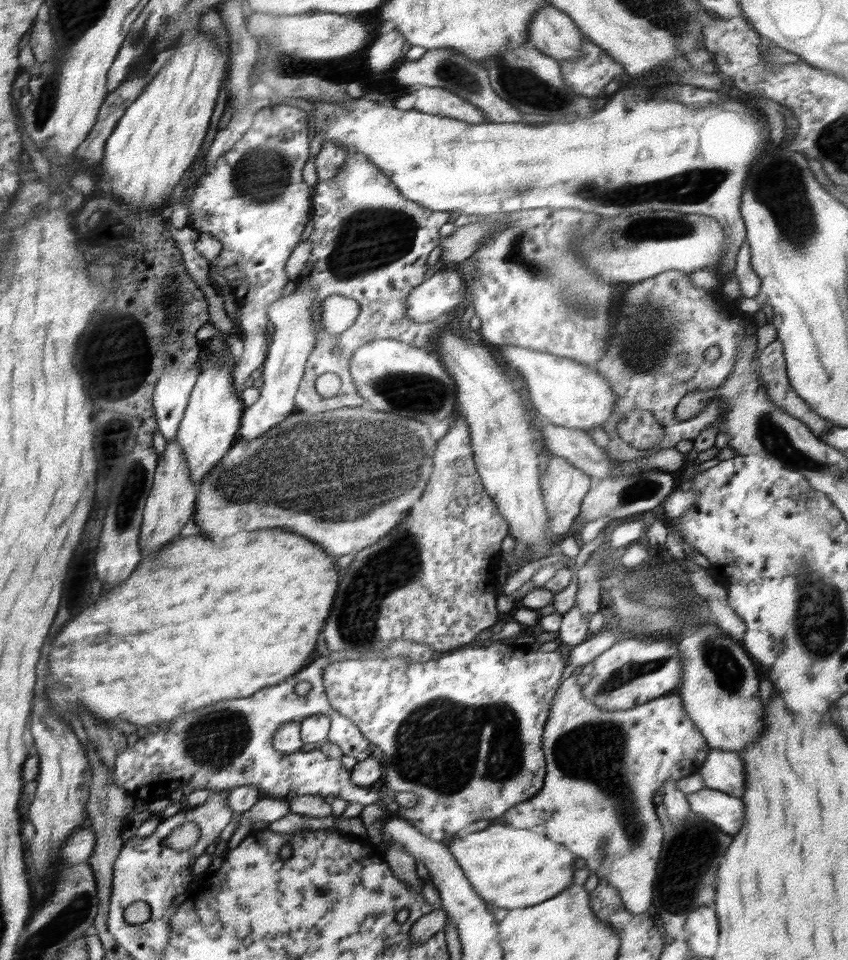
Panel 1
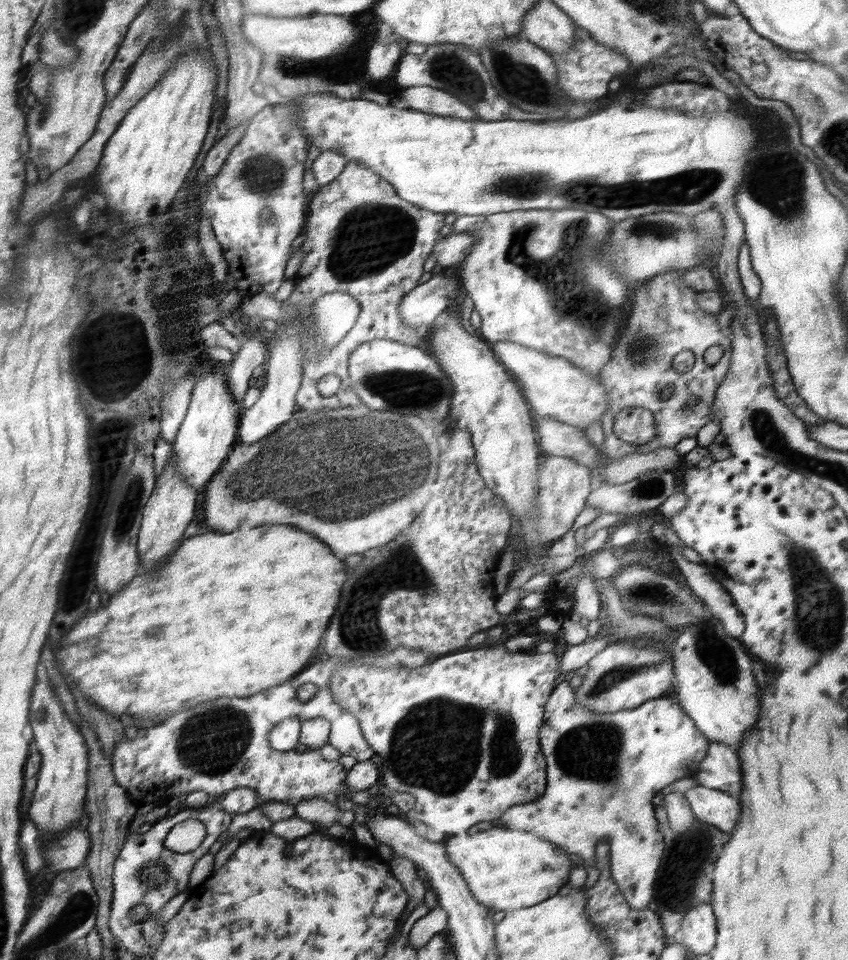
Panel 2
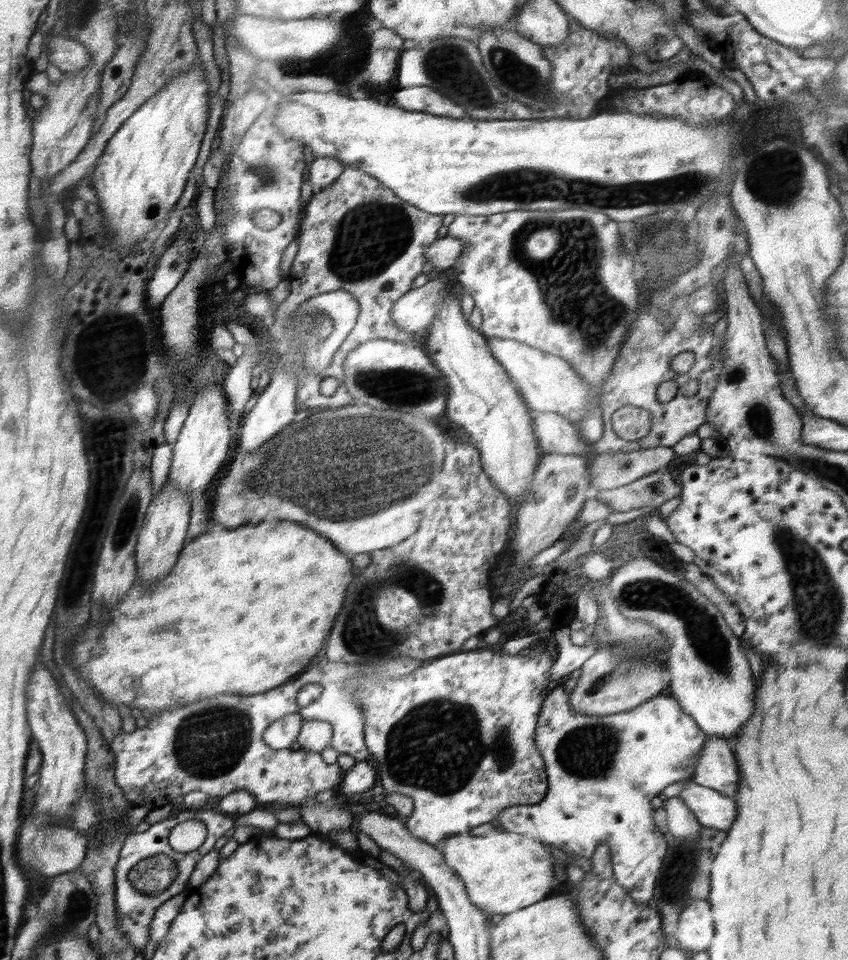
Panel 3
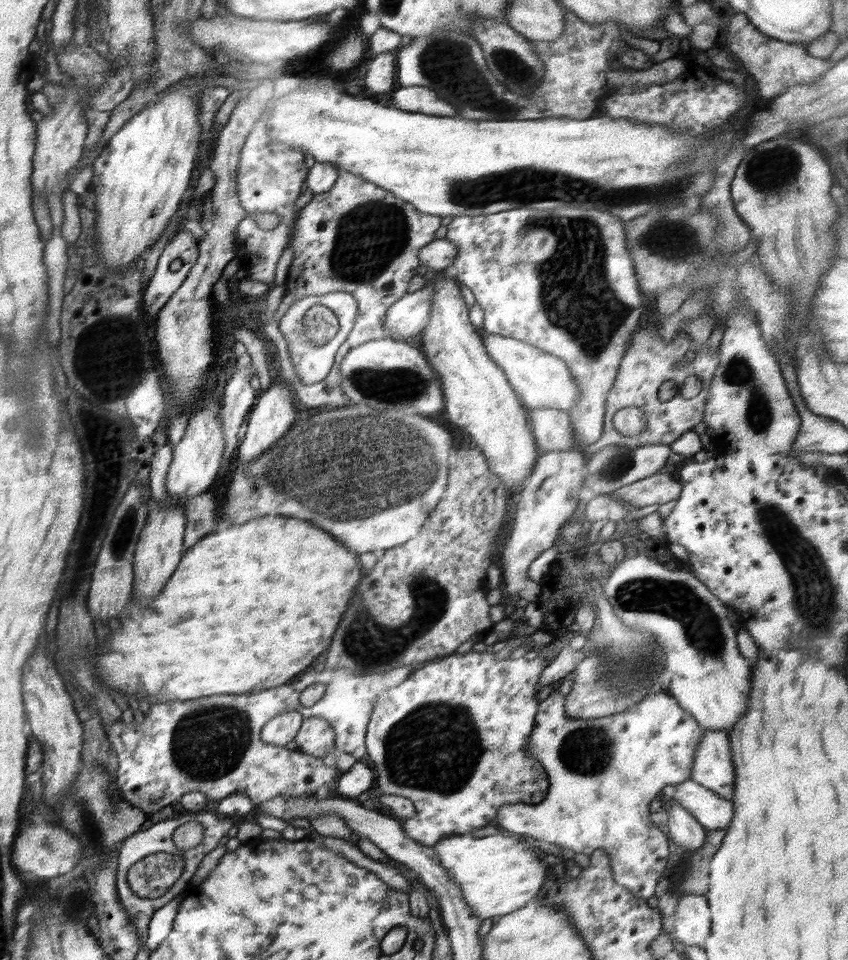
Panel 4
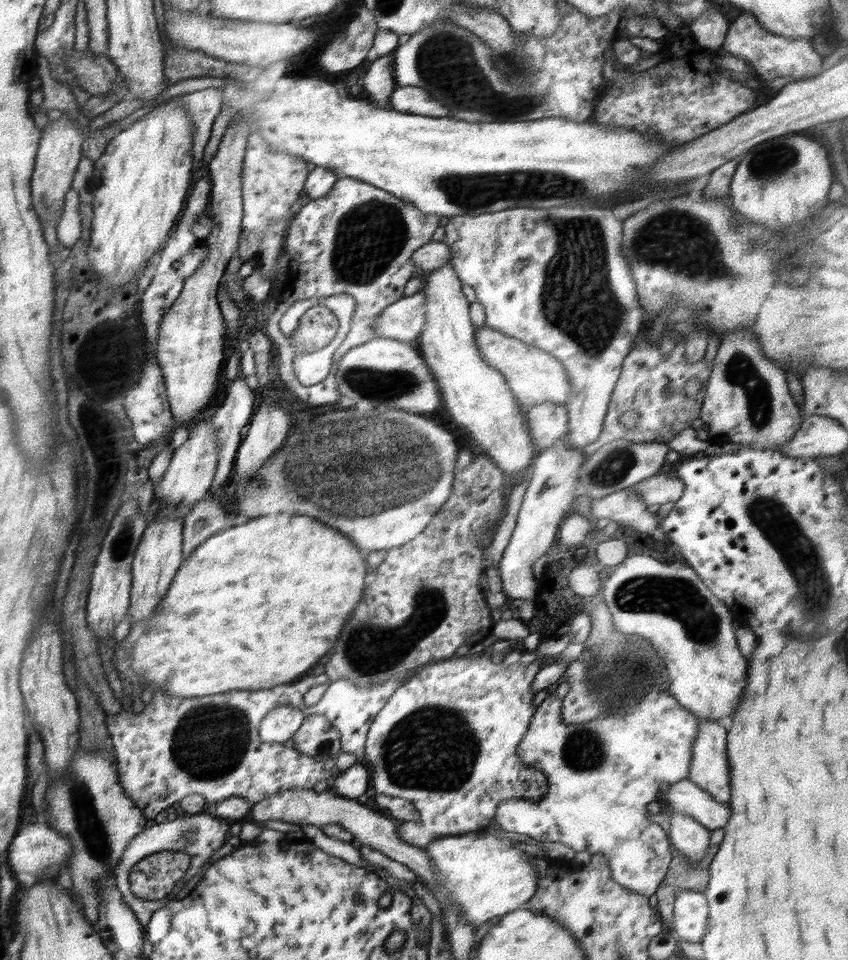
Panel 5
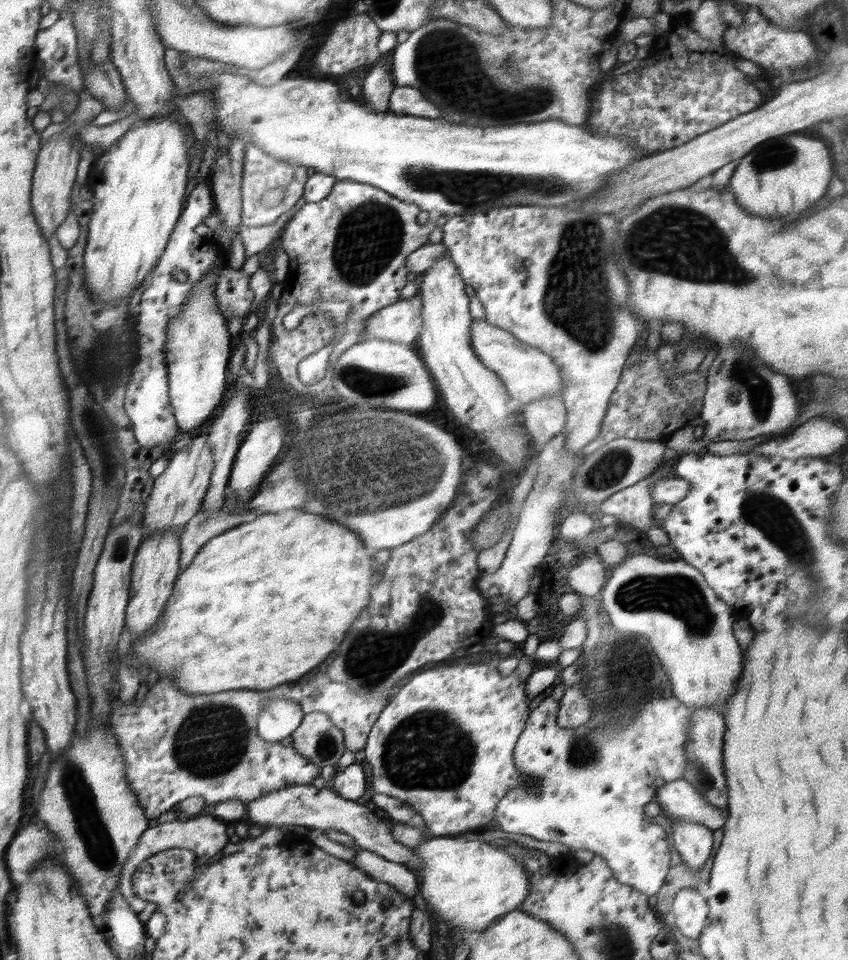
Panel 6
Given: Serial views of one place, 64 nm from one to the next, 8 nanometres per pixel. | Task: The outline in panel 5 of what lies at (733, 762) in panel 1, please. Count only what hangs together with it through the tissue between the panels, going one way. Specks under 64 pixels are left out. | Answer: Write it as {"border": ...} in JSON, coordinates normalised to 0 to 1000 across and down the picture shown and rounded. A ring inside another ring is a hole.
{"border":[[[824,750],[822,767],[815,775],[815,794],[813,794],[813,806],[810,813],[815,813],[824,823],[838,829],[841,835],[860,838],[860,796],[857,796],[857,763],[848,752],[841,750]]]}

